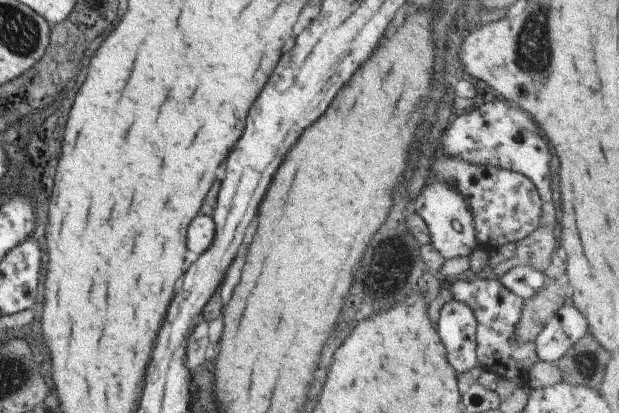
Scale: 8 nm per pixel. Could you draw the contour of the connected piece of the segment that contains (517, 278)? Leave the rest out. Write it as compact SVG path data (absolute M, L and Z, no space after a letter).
M533 266L509 268L509 271L499 278L507 289L510 289L524 302L538 292L547 280L548 276L545 271L535 269Z

